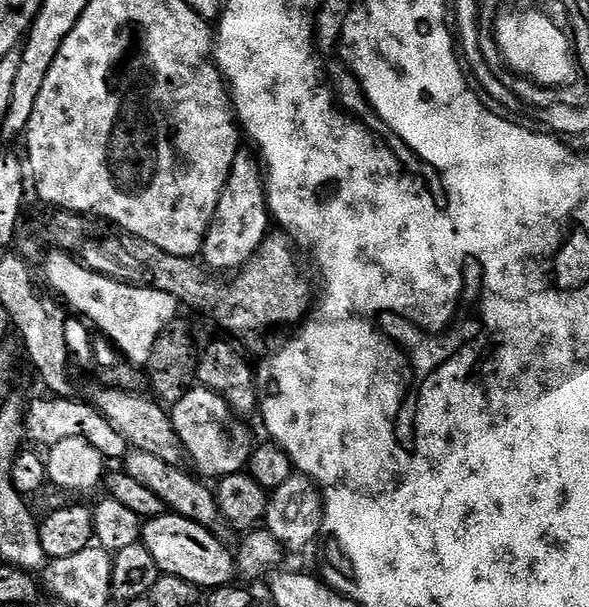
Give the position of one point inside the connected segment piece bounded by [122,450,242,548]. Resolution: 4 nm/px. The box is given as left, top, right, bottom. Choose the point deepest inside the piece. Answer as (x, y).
(183, 494)

